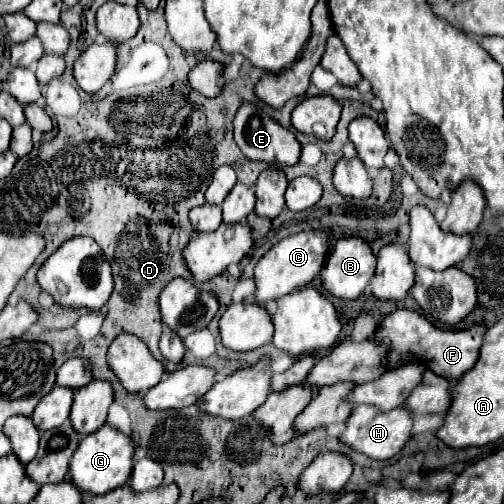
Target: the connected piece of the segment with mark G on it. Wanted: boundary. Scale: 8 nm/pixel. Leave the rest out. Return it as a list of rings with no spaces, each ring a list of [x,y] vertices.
[[[104,424],[100,430],[82,438],[76,454],[72,456],[70,480],[82,492],[106,494],[108,490],[124,486],[128,482],[128,478],[132,476],[134,452],[136,452],[136,440],[132,436],[126,436],[124,432],[112,428],[110,424]]]

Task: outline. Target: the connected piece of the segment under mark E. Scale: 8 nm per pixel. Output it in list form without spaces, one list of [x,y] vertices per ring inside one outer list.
[[[244,102],[240,106],[240,110],[236,112],[234,140],[246,158],[258,160],[258,162],[268,162],[268,164],[296,164],[300,158],[300,150],[302,150],[300,142],[288,128],[280,126],[276,120],[272,120],[264,110],[260,110],[252,102]]]

